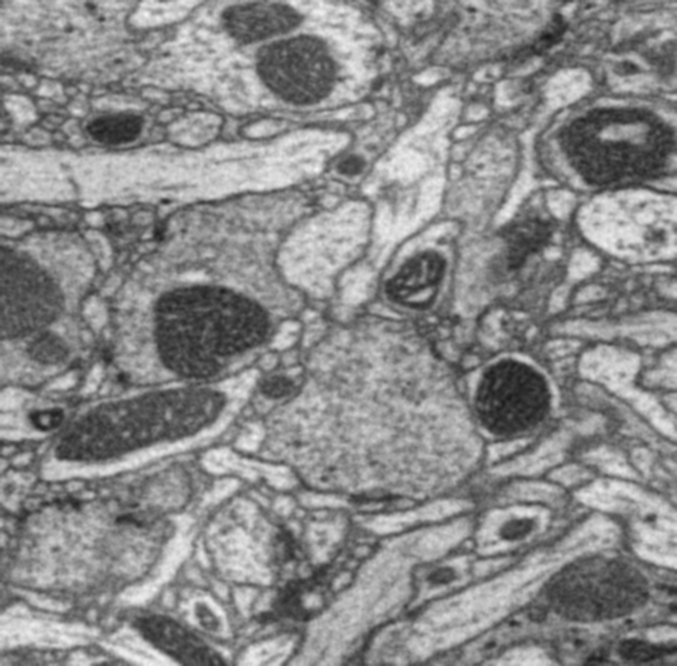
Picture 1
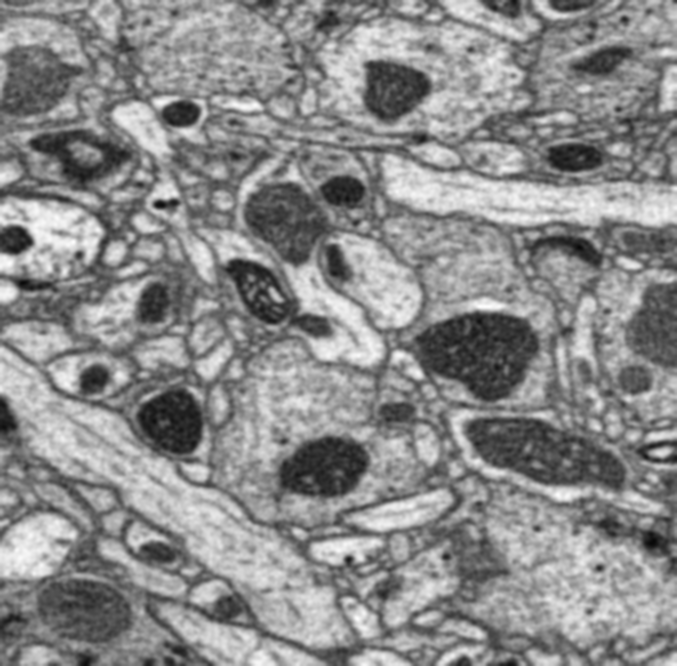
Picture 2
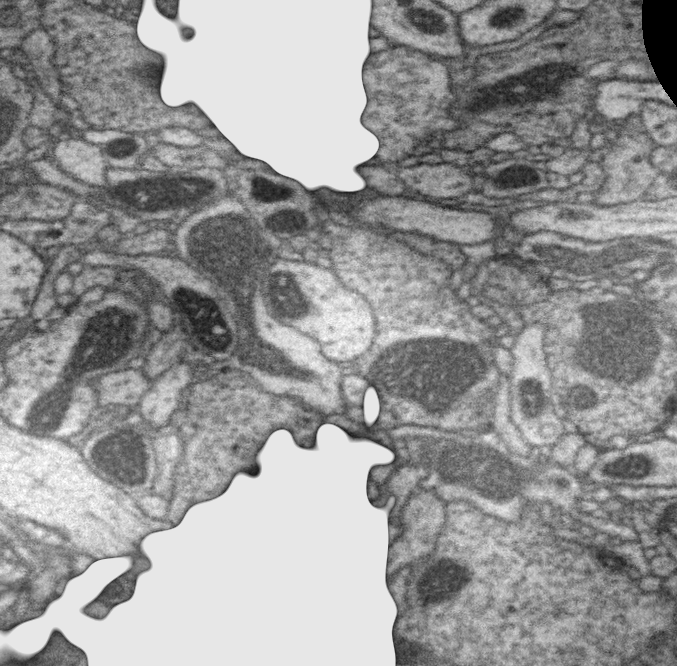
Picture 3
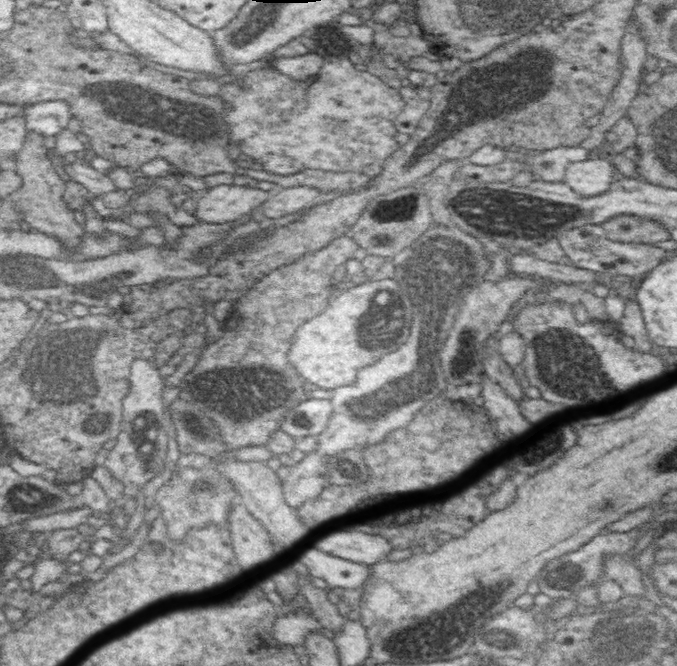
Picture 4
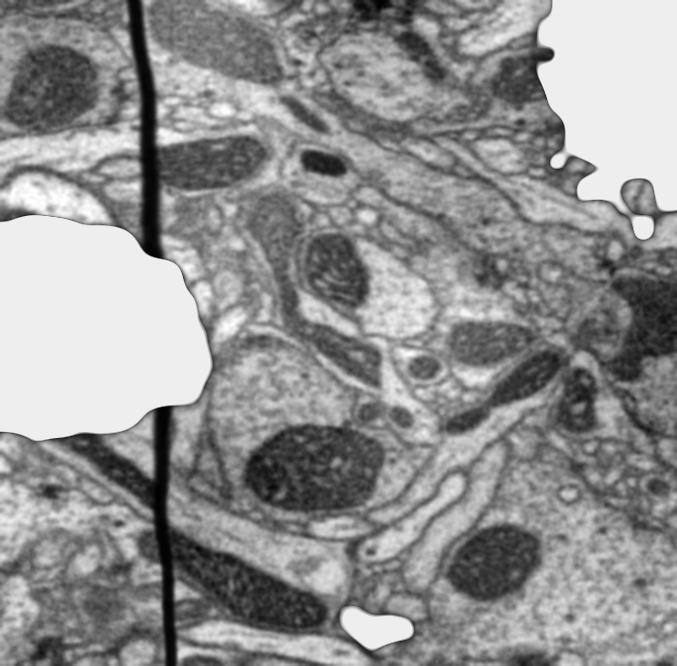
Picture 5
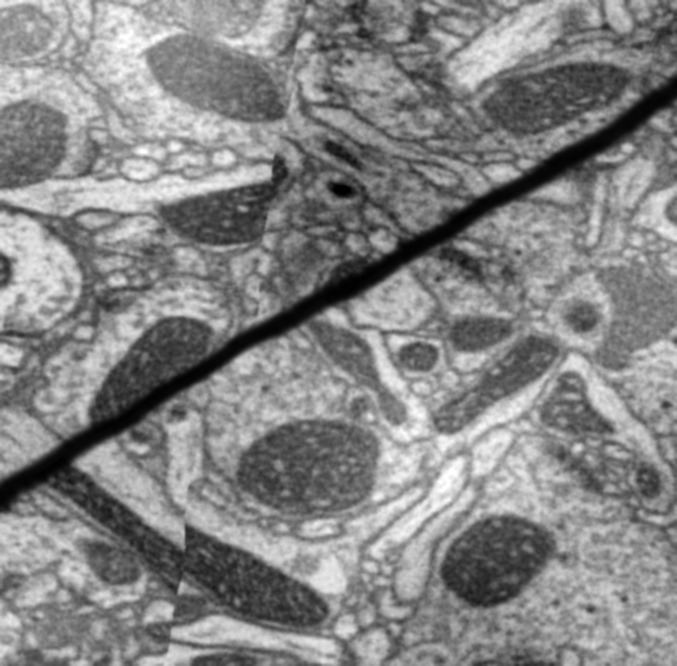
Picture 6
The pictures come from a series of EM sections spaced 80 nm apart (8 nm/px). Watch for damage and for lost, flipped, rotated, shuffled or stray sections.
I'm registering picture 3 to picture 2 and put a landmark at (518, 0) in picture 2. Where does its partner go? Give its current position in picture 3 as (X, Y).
(453, 24)

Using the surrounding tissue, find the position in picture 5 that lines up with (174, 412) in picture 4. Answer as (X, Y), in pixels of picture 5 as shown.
(548, 364)

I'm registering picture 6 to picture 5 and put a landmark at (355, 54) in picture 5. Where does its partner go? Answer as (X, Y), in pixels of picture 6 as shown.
(357, 69)

